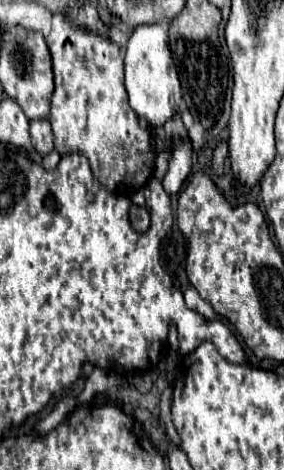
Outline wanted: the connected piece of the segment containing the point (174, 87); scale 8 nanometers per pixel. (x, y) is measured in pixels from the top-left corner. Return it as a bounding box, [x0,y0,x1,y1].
[125,23,182,127]

